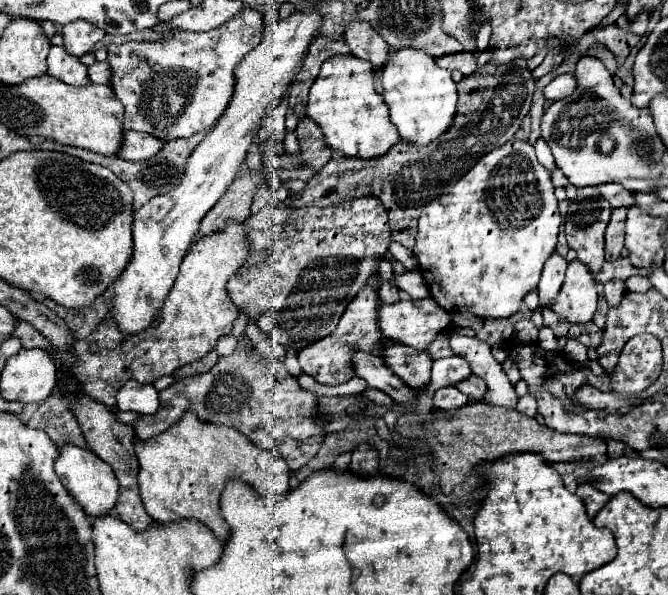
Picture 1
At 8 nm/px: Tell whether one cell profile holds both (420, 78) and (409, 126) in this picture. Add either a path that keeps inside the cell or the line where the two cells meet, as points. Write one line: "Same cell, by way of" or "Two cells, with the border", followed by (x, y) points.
Same cell, by way of (409, 110)

